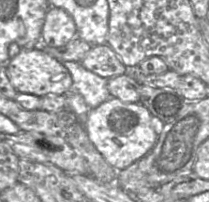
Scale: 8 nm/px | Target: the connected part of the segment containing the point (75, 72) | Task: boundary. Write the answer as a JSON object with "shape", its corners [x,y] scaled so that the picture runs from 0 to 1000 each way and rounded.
{"shape":[[[306,302],[297,312],[340,366],[344,446],[368,450],[402,485],[431,545],[531,480],[512,436],[517,391],[407,342],[383,307]]]}

